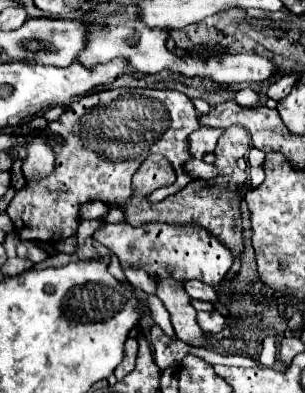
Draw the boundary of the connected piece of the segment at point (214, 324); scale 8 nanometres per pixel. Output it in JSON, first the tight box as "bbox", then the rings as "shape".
{"bbox":[197,311,231,333],"shape":[[[199,311],[197,321],[199,321],[201,329],[207,333],[219,333],[221,329],[231,325],[231,323],[225,323],[227,319],[219,311]]]}

